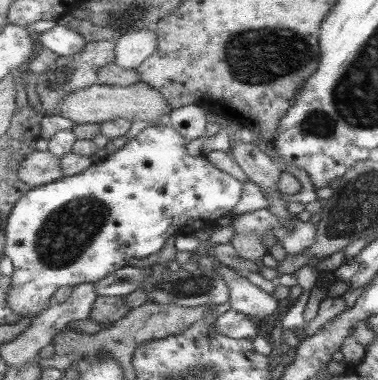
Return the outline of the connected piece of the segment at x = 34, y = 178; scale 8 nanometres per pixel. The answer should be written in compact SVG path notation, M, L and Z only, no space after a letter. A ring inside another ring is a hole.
M50 150L33 152L24 161L19 175L32 187L56 182L64 177L62 159Z

